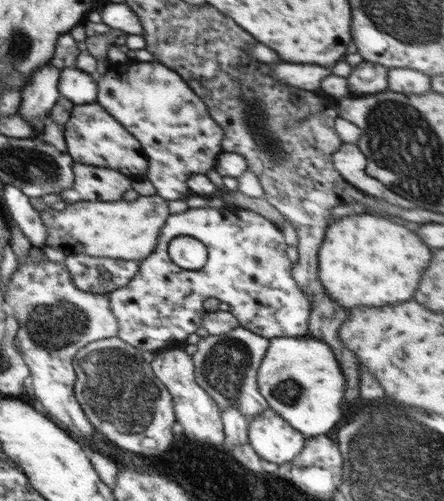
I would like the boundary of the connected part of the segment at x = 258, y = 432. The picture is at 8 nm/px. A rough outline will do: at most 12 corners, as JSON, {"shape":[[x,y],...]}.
{"shape":[[272,409],[249,421],[249,444],[285,464],[305,440]]}

